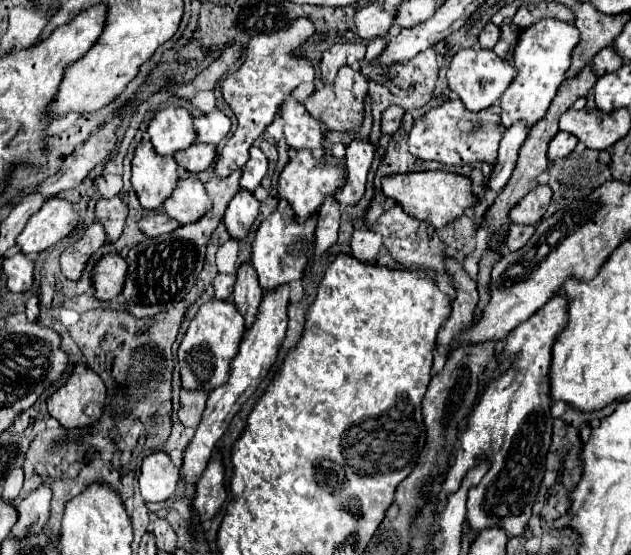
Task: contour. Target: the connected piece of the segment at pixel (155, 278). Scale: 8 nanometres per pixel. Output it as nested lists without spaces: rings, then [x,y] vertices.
[[[241,170],[229,174],[227,178],[211,178],[205,184],[205,190],[213,202],[209,214],[203,214],[197,222],[179,226],[171,234],[161,234],[157,238],[145,238],[135,244],[127,254],[127,276],[125,276],[125,290],[121,290],[121,302],[125,310],[135,318],[149,318],[155,316],[169,306],[181,302],[185,294],[193,288],[205,258],[205,246],[213,234],[213,230],[223,220],[225,208],[231,198],[237,194],[241,178]]]

